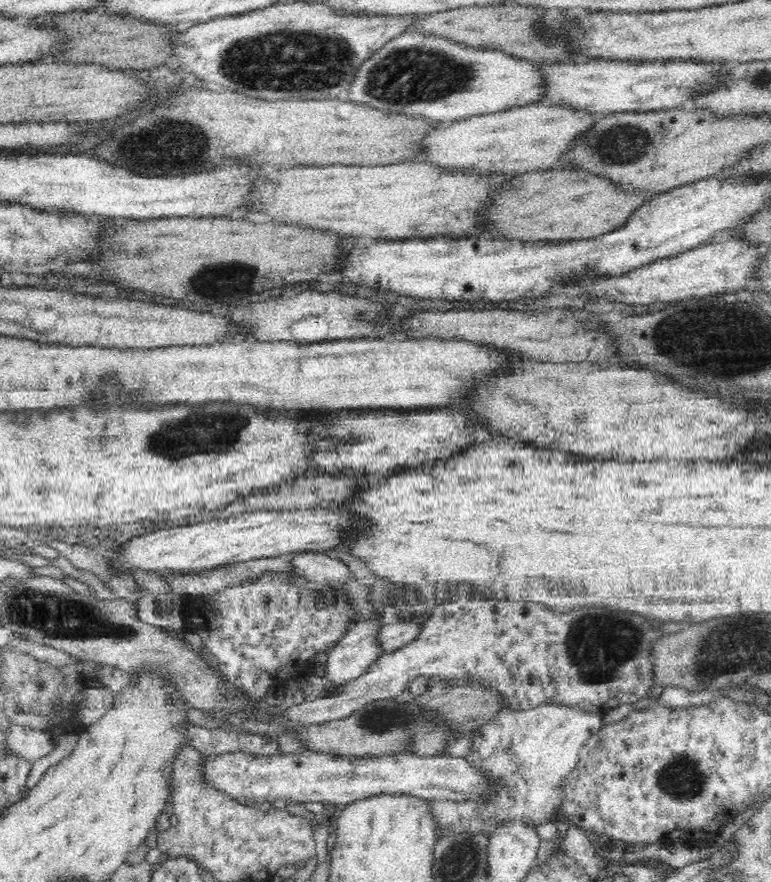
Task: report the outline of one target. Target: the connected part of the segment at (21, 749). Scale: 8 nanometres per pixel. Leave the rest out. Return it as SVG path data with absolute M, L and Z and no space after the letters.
M12 724L12 734L8 736L8 745L16 756L31 765L51 754L57 747L57 740L45 730L20 727Z

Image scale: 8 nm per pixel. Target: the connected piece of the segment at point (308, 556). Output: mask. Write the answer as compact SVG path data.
M306 551L290 558L291 568L300 574L303 581L316 582L318 584L340 584L353 579L350 569L344 562L326 556L322 551Z

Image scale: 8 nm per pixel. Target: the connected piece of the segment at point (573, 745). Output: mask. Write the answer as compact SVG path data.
M544 703L540 706L529 707L527 710L503 710L494 720L484 724L471 738L471 751L465 757L472 763L479 764L487 774L500 776L504 779L506 788L498 796L480 798L476 801L452 802L430 801L435 818L439 819L439 830L445 832L459 832L462 829L470 829L471 832L489 832L491 835L502 823L512 819L526 819L531 826L541 829L546 823L555 822L558 817L558 808L562 802L563 794L560 786L565 782L568 772L572 772L579 762L581 750L603 728L604 716L599 712L584 711L580 706L566 706L559 703Z

